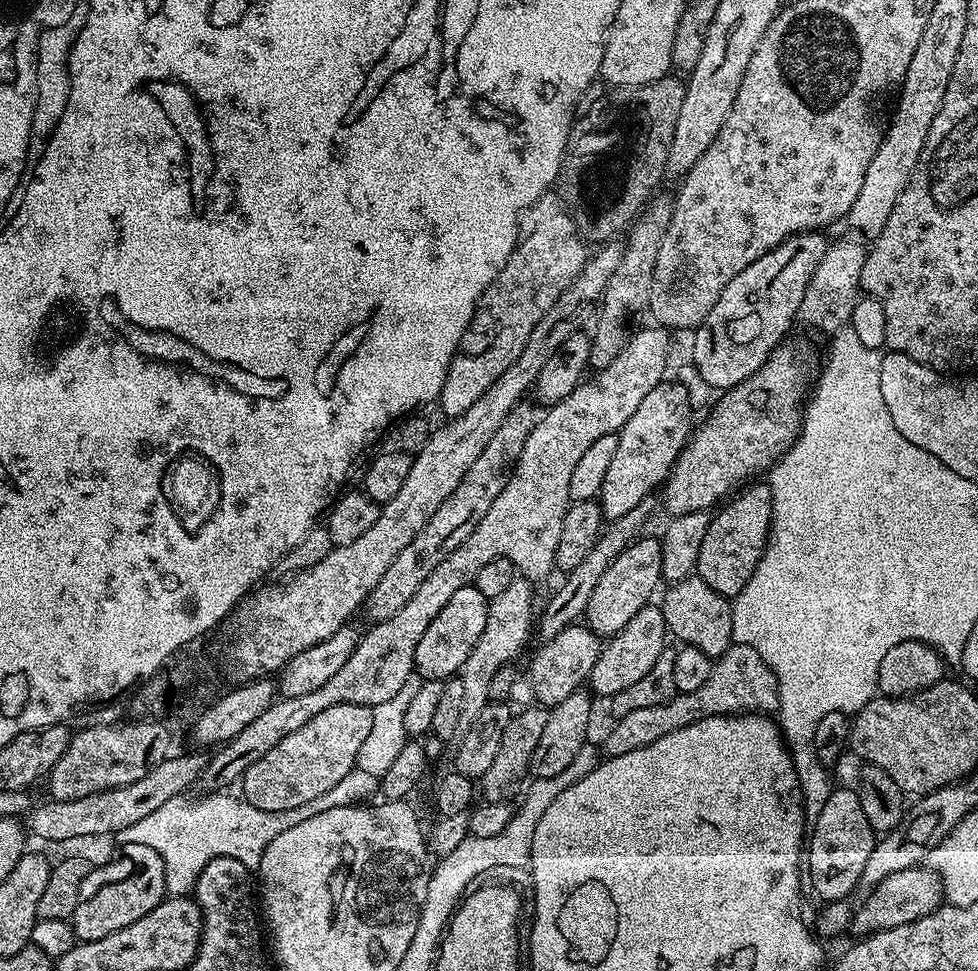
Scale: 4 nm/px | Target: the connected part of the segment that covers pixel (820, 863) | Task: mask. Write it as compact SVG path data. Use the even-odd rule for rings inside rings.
M833 787L830 798L826 798L826 806L822 806L822 814L818 814L818 823L814 825L814 834L806 840L806 876L812 879L812 888L821 896L821 901L846 900L857 891L862 870L866 870L866 862L870 858L870 850L874 850L877 833L872 831L870 822L866 822L866 814L862 814L862 802L859 791L855 787Z

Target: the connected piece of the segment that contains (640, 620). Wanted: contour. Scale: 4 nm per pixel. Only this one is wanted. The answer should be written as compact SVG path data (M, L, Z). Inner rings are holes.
M649 606L638 610L638 614L634 614L634 618L630 618L630 622L626 622L626 626L622 626L622 630L618 630L618 634L601 647L598 662L594 662L594 670L587 679L587 683L592 684L591 691L597 697L611 698L618 694L618 690L634 686L634 682L639 682L644 675L650 674L650 670L654 670L654 662L658 662L658 654L662 654L666 646L667 640L664 639L669 639L669 636L663 607Z

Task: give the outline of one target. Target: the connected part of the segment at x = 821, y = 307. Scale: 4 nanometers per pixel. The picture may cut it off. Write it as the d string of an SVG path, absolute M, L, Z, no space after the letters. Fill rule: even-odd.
M833 239L829 243L826 254L822 254L822 262L818 262L810 278L810 286L806 286L806 294L802 294L802 306L798 317L801 325L804 323L816 332L831 334L851 321L848 319L856 312L856 299L862 296L860 279L866 255L865 245L860 245L861 241L856 240Z

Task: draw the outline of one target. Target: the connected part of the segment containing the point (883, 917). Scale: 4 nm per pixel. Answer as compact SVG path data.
M921 866L898 870L898 874L890 874L878 882L878 886L867 893L868 900L857 907L852 918L851 931L857 932L857 937L863 938L874 932L884 932L887 928L902 926L906 922L914 922L934 909L941 907L944 900L944 887L940 884L940 877L931 867Z

